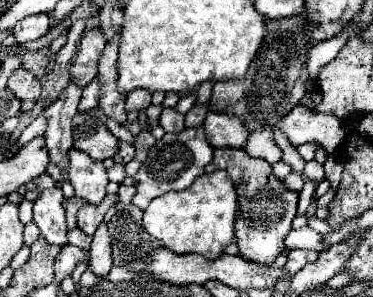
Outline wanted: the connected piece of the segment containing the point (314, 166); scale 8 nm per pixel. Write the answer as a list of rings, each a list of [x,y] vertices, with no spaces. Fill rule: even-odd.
[[[314,159],[305,164],[304,173],[309,179],[315,180],[318,183],[325,179],[325,171],[323,165],[319,164]]]

